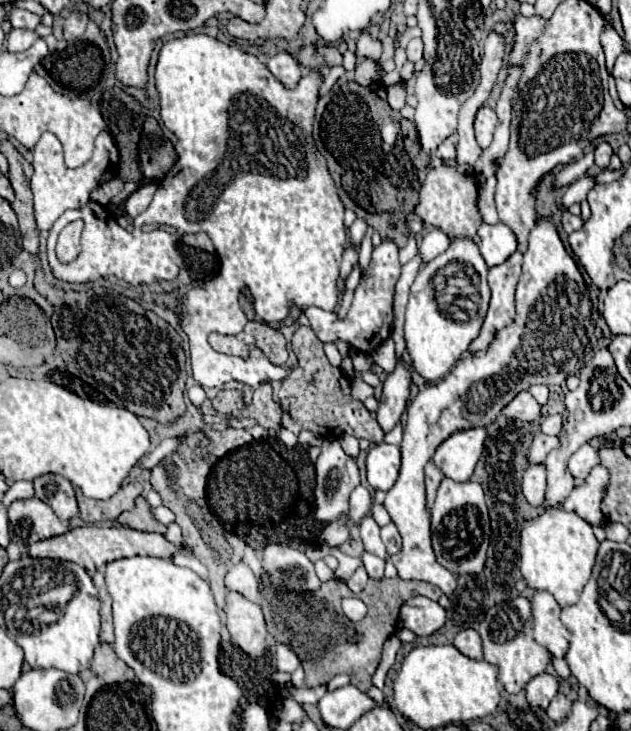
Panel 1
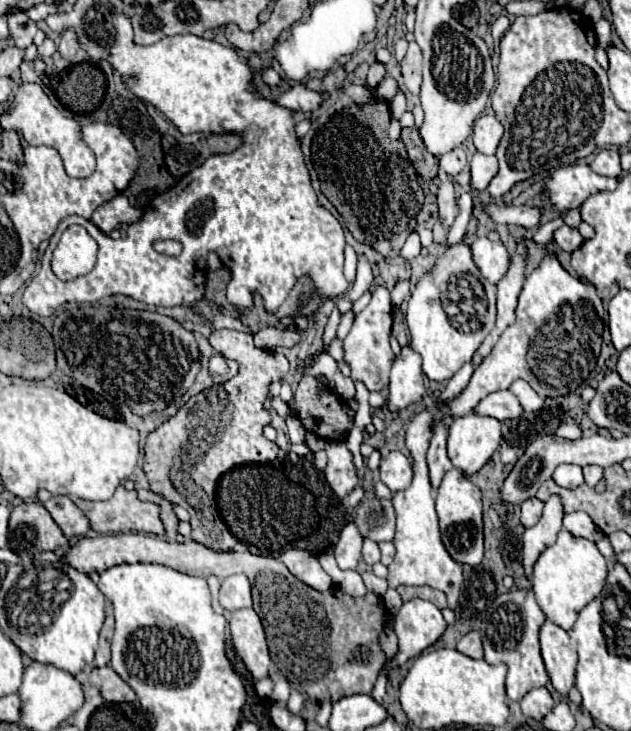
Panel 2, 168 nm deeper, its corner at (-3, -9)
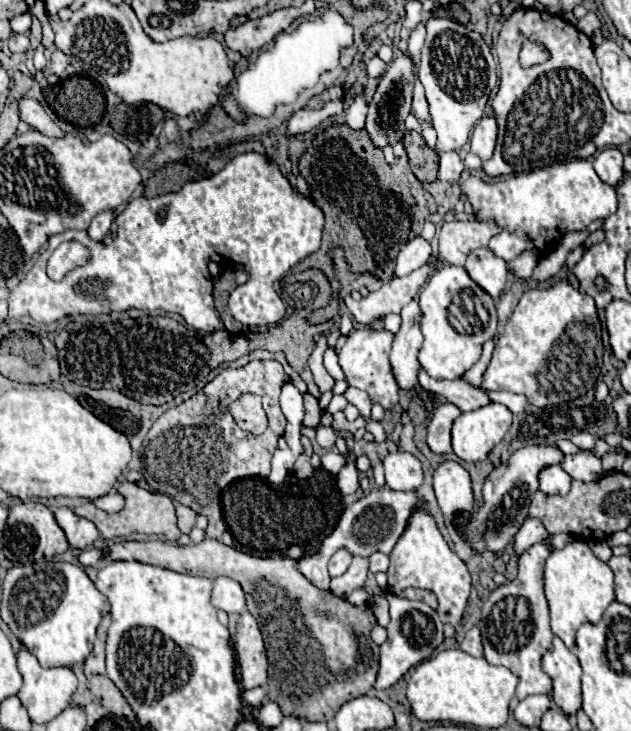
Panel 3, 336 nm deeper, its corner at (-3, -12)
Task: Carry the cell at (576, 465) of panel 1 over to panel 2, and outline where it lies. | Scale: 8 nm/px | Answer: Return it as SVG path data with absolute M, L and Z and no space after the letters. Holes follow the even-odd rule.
M558 465L552 479L564 489L576 489L584 483L584 473L580 465Z

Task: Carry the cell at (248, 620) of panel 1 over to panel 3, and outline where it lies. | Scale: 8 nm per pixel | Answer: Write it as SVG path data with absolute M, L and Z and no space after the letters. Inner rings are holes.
M244 612L238 618L234 648L236 648L240 672L242 672L242 688L264 686L268 680L266 648L264 648L258 622L248 612Z

